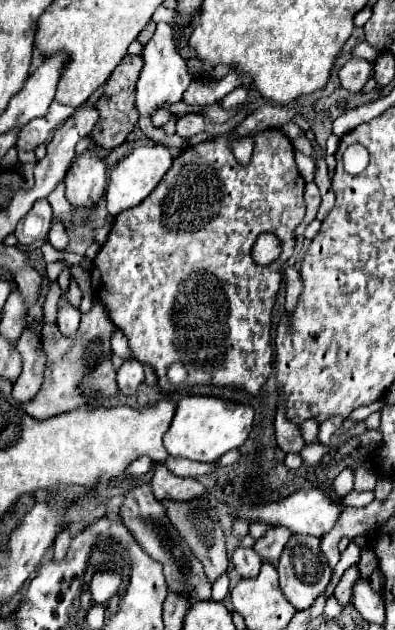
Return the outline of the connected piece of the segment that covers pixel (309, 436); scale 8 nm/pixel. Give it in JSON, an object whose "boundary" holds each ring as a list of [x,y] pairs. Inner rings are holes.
{"boundary":[[[308,419],[304,421],[300,426],[301,435],[307,445],[317,442],[319,423],[316,419]]]}

